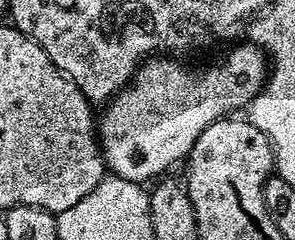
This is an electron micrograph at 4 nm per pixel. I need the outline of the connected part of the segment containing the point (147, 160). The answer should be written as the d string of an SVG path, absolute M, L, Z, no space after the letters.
M250 41L240 42L227 56L224 57L220 63L215 63L212 67L207 67L204 71L190 71L183 63L178 63L178 58L175 57L147 57L140 62L139 68L135 70L133 81L128 83L126 87L121 88L115 96L102 108L103 116L100 114L97 119L97 138L99 141L99 149L103 152L103 161L106 170L110 174L115 175L118 179L124 179L125 181L133 181L134 183L146 184L147 179L154 180L156 177L162 176L170 169L174 163L182 164L187 158L187 154L193 149L193 145L197 141L197 137L201 137L201 133L209 125L213 125L213 121L218 119L226 119L232 113L239 113L239 111L248 106L251 100L255 98L255 94L259 92L260 87L263 86L268 74L269 74L269 59L265 54L262 47L256 46Z

